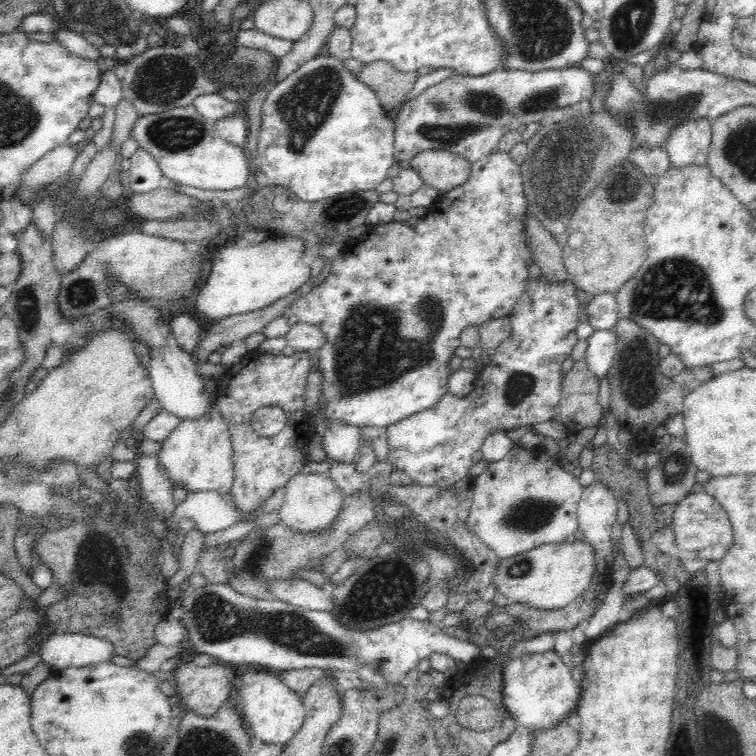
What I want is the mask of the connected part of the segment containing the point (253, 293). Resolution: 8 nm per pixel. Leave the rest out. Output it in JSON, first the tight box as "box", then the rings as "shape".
{"box":[193,237,310,322],"shape":[[[270,237],[246,248],[224,243],[216,249],[212,271],[196,292],[193,308],[215,322],[232,315],[260,310],[275,300],[301,288],[310,278],[310,268],[302,260],[304,241],[300,237]]]}

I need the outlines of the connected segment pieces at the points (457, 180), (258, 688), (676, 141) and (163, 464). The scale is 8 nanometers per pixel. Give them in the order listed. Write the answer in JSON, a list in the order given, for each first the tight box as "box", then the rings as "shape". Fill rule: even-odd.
[{"box":[408,149,471,192],"shape":[[[429,149],[416,154],[408,161],[424,185],[446,192],[457,188],[468,180],[471,164],[448,150]]]},{"box":[239,672,306,746],"shape":[[[246,672],[242,674],[239,692],[242,698],[241,717],[245,729],[259,738],[263,744],[286,746],[301,729],[306,716],[303,697],[289,690],[279,678],[279,673]]]},{"box":[664,118,711,168],"shape":[[[700,118],[676,126],[664,148],[672,168],[706,166],[711,142],[711,121]]]},{"box":[158,410,234,499],"shape":[[[216,410],[201,419],[184,419],[160,443],[158,464],[174,488],[188,493],[214,491],[229,499],[234,482],[233,448],[228,422]]]}]

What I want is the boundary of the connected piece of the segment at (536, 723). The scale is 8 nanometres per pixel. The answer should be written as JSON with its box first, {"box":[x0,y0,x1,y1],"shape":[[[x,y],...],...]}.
{"box":[503,651,580,735],"shape":[[[554,651],[514,656],[503,672],[503,703],[516,719],[514,733],[521,735],[527,730],[535,734],[547,731],[573,715],[579,702],[580,686],[574,682],[568,669]]]}

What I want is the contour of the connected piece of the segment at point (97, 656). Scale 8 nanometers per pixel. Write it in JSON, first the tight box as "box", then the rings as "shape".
{"box":[36,631,114,669],"shape":[[[56,631],[40,644],[36,654],[41,657],[40,662],[63,669],[109,661],[114,655],[114,648],[97,635]]]}

